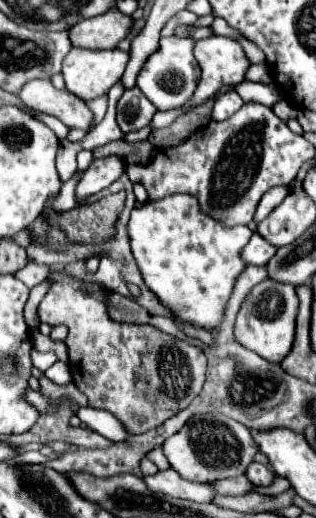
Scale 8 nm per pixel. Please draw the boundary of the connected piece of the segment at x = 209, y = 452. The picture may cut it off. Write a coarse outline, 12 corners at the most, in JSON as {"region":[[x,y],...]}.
{"region":[[196,413],[162,445],[196,483],[246,473],[256,443],[222,413]]}

